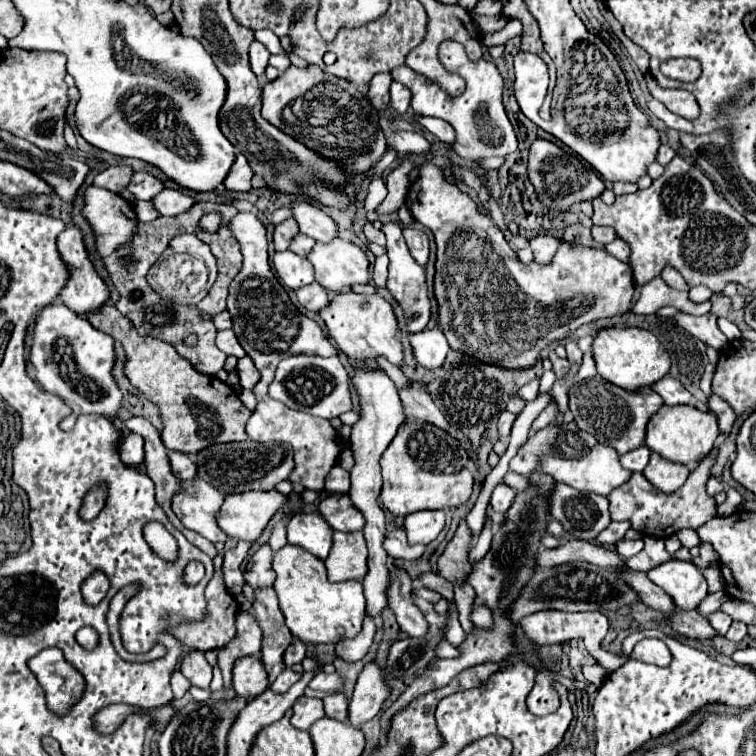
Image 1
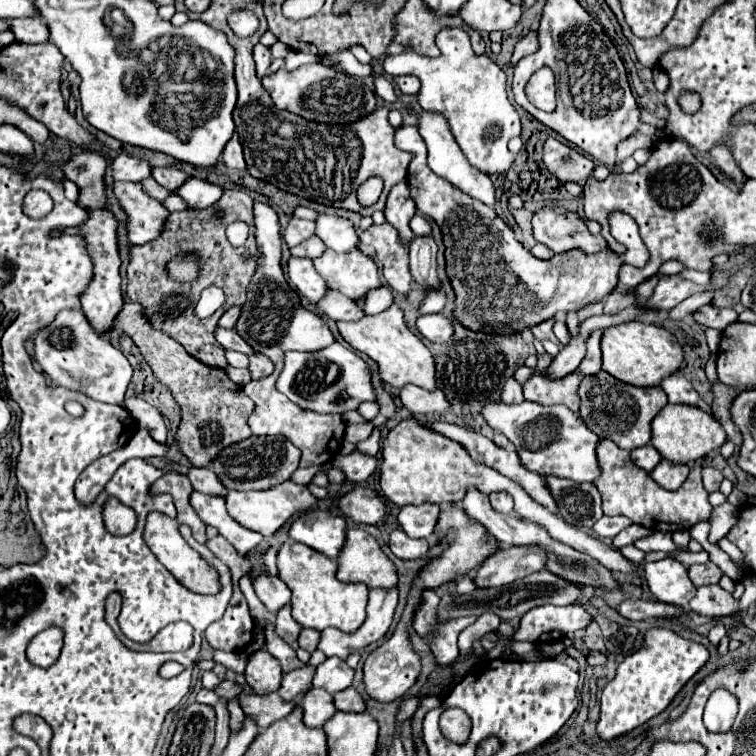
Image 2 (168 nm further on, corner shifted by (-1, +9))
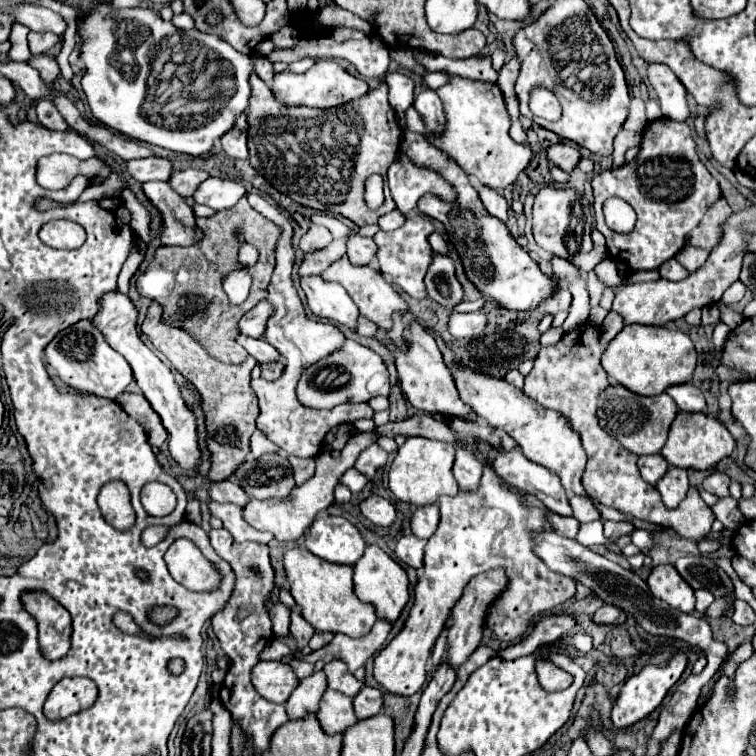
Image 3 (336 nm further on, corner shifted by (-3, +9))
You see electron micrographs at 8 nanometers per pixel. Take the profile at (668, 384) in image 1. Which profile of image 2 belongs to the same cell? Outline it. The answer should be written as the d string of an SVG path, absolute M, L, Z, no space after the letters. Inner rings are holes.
M671 374L661 382L663 392L669 396L671 404L689 404L695 406L699 400L699 394L693 390L691 382L683 374Z

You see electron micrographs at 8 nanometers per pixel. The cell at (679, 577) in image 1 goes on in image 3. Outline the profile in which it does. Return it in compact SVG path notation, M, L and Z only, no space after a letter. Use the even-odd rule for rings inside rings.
M659 564L651 568L651 574L647 578L649 590L653 596L667 602L671 608L677 608L681 612L693 612L695 610L695 592L693 588L679 576L675 566L671 564Z

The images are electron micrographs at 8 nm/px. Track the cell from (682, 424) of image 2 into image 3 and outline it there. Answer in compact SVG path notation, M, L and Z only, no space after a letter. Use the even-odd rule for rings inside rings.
M677 412L675 420L669 428L669 438L665 446L661 448L661 456L677 468L695 468L705 470L715 466L719 460L727 458L735 450L735 440L729 434L729 430L715 420L713 416L707 416L703 412Z

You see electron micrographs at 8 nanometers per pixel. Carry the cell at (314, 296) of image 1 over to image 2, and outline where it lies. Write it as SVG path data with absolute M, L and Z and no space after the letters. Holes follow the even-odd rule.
M329 290L327 296L317 304L317 308L335 322L341 322L341 320L355 322L355 320L361 320L365 316L357 302L353 302L351 298L343 296L337 290Z

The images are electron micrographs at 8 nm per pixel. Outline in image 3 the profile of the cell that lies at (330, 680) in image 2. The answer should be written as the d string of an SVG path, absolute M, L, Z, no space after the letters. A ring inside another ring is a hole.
M341 660L327 662L325 668L323 668L323 672L325 672L325 676L327 676L329 688L331 688L331 690L337 690L337 692L341 692L341 694L345 694L345 696L351 696L351 698L353 698L353 696L361 690L361 686L363 686L363 682L359 682L359 680L349 672L347 664L341 662Z

